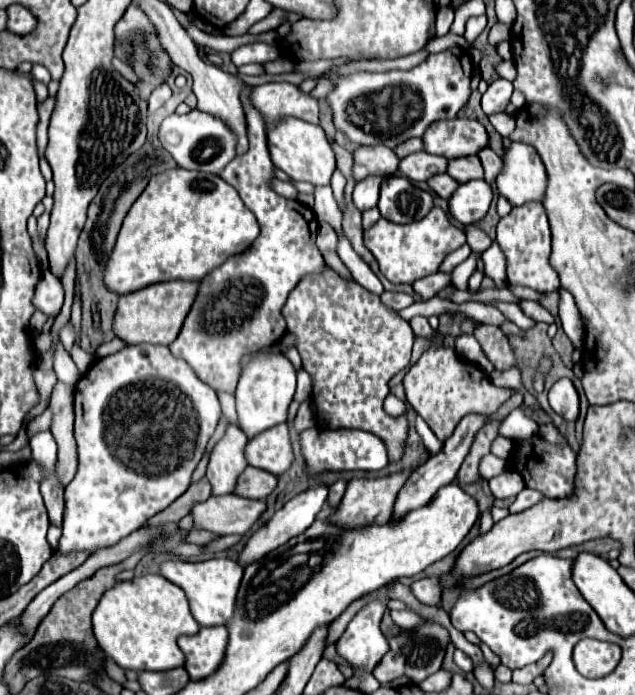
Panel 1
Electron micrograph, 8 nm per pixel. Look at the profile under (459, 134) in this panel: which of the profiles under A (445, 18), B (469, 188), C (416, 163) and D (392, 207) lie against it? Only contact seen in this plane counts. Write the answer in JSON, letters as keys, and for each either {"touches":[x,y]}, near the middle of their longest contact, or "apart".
{"A":"apart","B":"apart","C":{"touches":[435,154]},"D":"apart"}

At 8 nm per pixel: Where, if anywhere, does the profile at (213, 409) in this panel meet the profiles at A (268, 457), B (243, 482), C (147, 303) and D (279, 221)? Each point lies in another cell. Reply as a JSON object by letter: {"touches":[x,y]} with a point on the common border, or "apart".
{"A":"apart","B":"apart","C":{"touches":[147,343]},"D":{"touches":[192,369]}}

